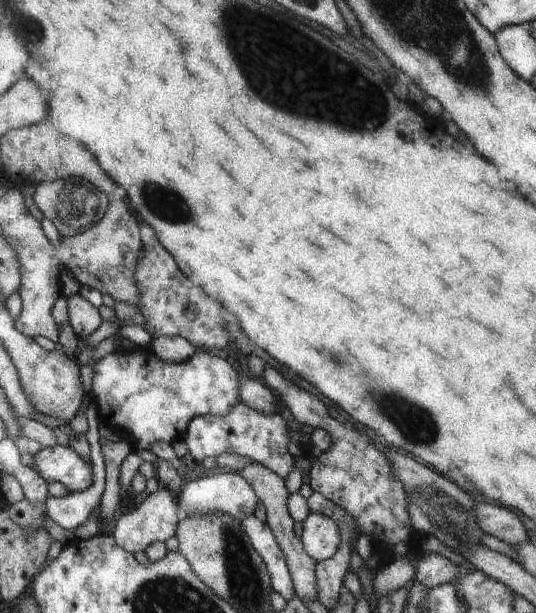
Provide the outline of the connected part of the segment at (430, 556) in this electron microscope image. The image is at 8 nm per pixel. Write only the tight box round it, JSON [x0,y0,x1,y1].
[415,553,459,588]

